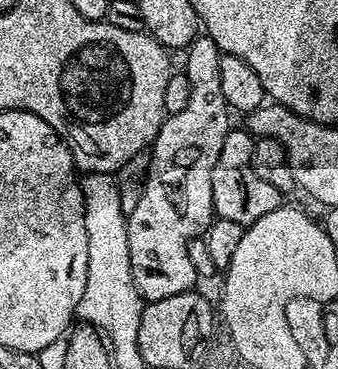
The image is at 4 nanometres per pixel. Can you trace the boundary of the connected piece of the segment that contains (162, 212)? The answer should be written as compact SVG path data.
M204 33L198 35L195 41L191 41L189 47L184 48L183 73L187 81L191 81L191 98L184 109L179 109L179 113L166 118L157 138L153 140L153 163L149 166L149 179L145 182L143 197L139 197L139 205L135 205L135 209L127 216L127 249L131 253L133 283L139 289L142 299L146 301L175 297L175 293L194 290L199 283L195 265L191 265L189 243L192 239L204 236L215 218L213 179L223 149L223 141L231 129L231 108L223 97L219 78L219 61L222 54L212 37Z

